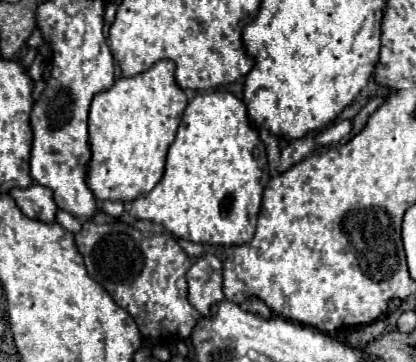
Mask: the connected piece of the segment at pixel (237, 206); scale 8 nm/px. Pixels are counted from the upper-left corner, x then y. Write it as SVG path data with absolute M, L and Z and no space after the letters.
M226 90L196 94L182 116L166 170L152 192L138 196L130 214L162 224L178 238L204 244L246 244L256 232L262 192L270 180L266 146L242 100Z

